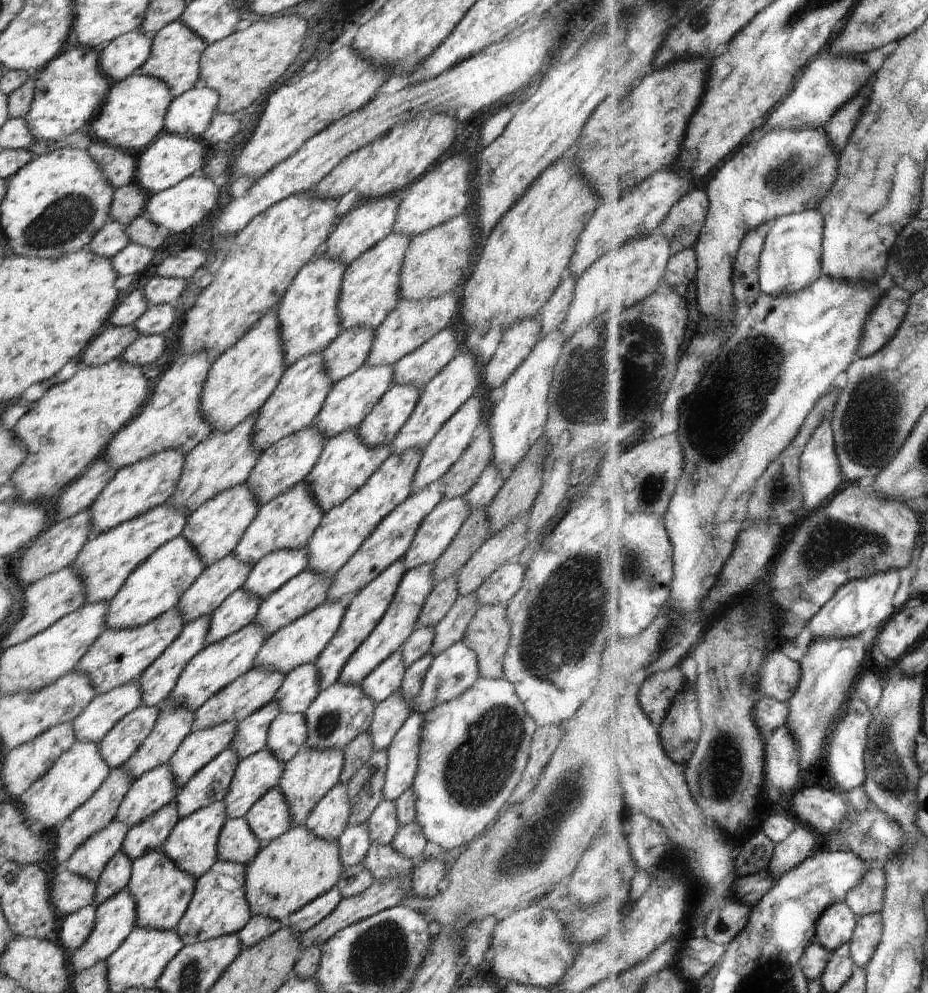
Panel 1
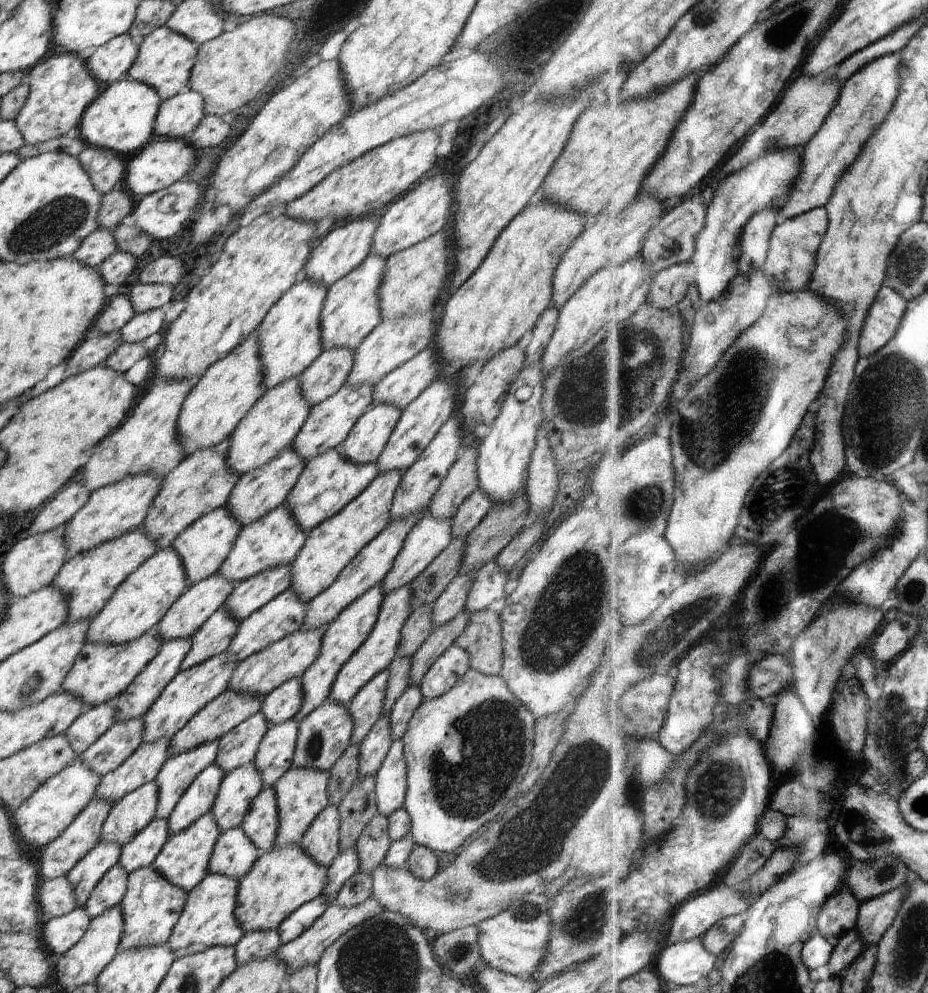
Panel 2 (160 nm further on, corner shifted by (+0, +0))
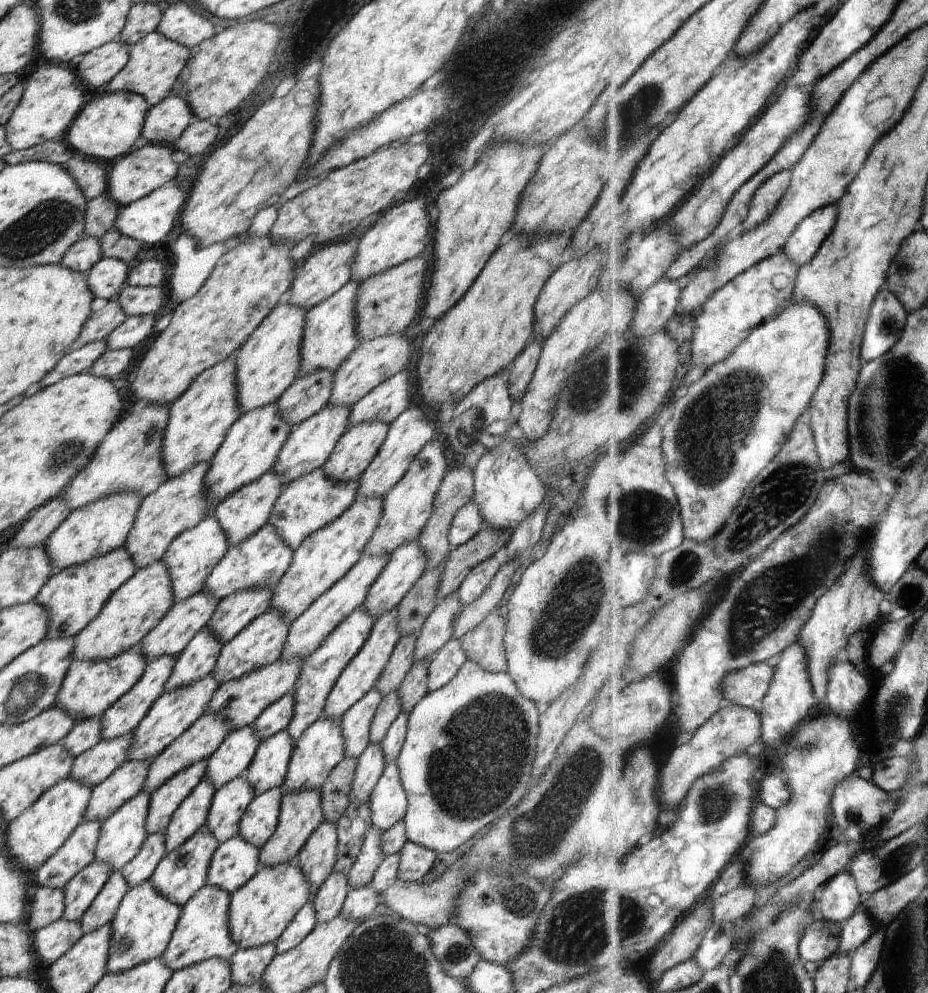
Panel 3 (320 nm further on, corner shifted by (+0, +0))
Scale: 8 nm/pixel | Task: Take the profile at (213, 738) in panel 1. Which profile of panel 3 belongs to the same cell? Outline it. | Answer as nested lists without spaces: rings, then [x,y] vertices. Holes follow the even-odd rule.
[[[207,760],[194,763],[176,773],[151,794],[145,824],[148,835],[158,832],[164,834],[178,807],[186,800],[194,787],[204,780],[206,769]]]

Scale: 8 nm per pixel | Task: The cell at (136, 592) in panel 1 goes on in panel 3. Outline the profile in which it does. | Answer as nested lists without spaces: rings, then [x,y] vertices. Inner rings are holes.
[[[162,560],[150,563],[138,569],[114,594],[106,601],[100,614],[82,632],[74,637],[73,660],[109,661],[123,652],[137,648],[139,642],[148,634],[174,604],[169,570]]]

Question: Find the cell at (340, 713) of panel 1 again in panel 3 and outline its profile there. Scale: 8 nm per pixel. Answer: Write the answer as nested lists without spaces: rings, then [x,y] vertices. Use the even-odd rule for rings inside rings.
[[[318,719],[304,731],[294,745],[285,781],[280,788],[283,794],[306,789],[320,789],[332,769],[345,758],[344,739],[338,721],[334,719]]]

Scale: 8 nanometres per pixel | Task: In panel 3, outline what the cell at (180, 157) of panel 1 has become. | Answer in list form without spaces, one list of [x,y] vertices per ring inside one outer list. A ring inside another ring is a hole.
[[[142,142],[128,154],[113,159],[114,164],[107,174],[107,192],[110,197],[123,207],[172,180],[178,174],[178,163],[172,159],[174,151],[172,145]]]

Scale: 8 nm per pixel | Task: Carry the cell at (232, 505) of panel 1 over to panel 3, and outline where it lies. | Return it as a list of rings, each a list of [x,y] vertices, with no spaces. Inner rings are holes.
[[[214,516],[202,519],[194,528],[179,534],[168,547],[161,558],[169,570],[169,577],[173,592],[173,602],[182,602],[188,597],[201,592],[208,575],[224,558],[230,548],[227,536]]]

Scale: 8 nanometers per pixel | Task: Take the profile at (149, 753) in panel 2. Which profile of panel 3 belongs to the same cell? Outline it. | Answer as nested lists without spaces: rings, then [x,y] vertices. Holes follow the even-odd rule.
[[[151,760],[124,761],[114,774],[92,788],[84,820],[102,823],[140,793],[150,764]]]

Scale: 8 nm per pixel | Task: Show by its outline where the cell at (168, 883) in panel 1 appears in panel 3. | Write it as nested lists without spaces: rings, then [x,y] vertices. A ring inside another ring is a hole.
[[[150,881],[132,887],[120,901],[111,920],[107,974],[124,972],[162,956],[170,942],[182,907],[160,894]]]

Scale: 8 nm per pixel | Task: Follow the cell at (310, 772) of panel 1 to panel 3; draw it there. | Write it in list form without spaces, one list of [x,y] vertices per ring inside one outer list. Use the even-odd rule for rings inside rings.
[[[306,789],[284,794],[278,826],[272,838],[259,849],[259,863],[262,868],[296,862],[298,853],[302,850],[309,836],[325,820],[321,807],[321,792],[319,790]]]

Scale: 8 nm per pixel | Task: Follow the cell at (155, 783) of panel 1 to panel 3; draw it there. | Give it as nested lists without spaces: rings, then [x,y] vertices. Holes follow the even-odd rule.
[[[141,791],[101,823],[101,834],[95,850],[96,861],[109,864],[112,871],[120,871],[140,852],[141,846],[148,836],[145,824],[150,799],[148,793]]]

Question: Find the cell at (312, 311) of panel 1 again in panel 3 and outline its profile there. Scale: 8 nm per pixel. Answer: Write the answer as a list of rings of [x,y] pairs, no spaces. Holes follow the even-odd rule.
[[[285,301],[261,322],[237,350],[235,382],[241,415],[275,403],[296,380],[301,361],[301,342],[306,309]]]

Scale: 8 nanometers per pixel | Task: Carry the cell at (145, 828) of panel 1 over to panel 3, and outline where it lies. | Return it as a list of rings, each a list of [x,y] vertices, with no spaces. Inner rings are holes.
[[[160,832],[148,835],[140,852],[120,870],[129,888],[149,881],[166,854],[163,835]]]

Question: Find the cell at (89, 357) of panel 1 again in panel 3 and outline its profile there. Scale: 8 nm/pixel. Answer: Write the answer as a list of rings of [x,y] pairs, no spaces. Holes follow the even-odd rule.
[[[105,340],[94,341],[81,346],[79,349],[70,350],[46,376],[43,376],[36,384],[31,384],[23,395],[25,397],[32,396],[39,390],[60,382],[63,378],[87,371],[92,363],[107,350]]]

